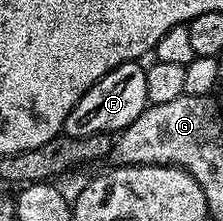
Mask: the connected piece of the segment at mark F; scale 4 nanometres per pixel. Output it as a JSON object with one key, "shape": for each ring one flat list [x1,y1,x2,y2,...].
{"shape":[[139,61,121,63,113,71,106,73,100,81,93,83,85,95,69,111,69,115,63,124,63,133,69,137,81,135,97,135,98,133,118,134,129,127,137,115,147,108,147,96,145,95,146,68]]}

